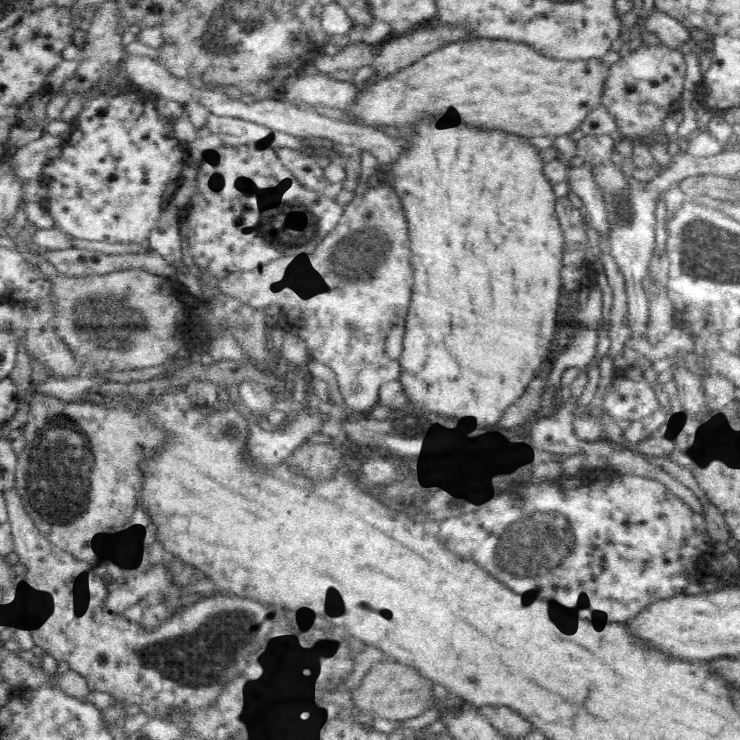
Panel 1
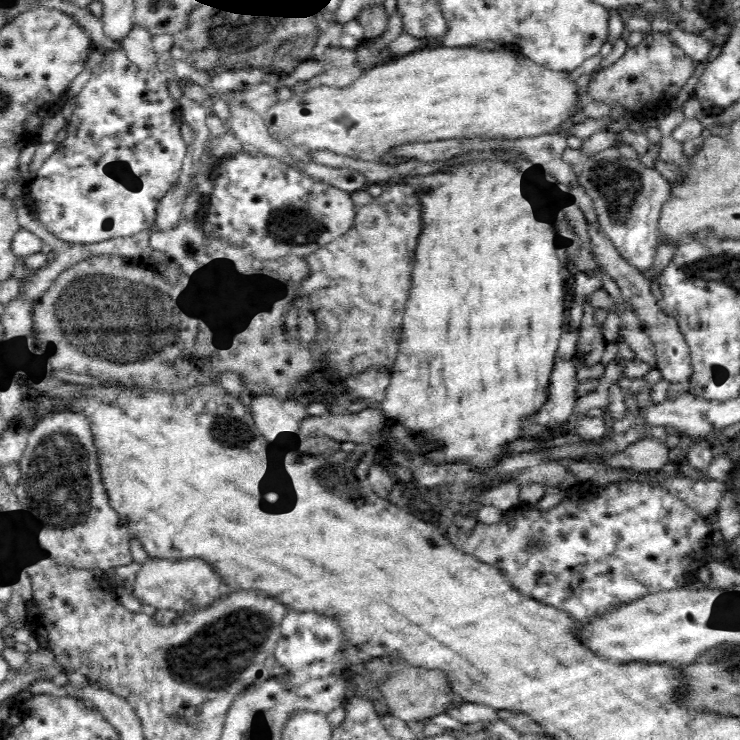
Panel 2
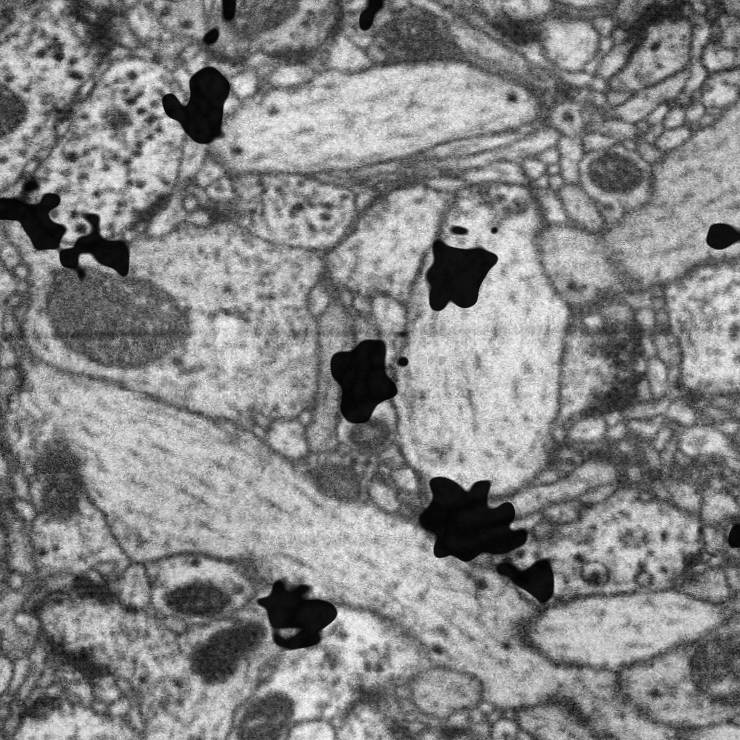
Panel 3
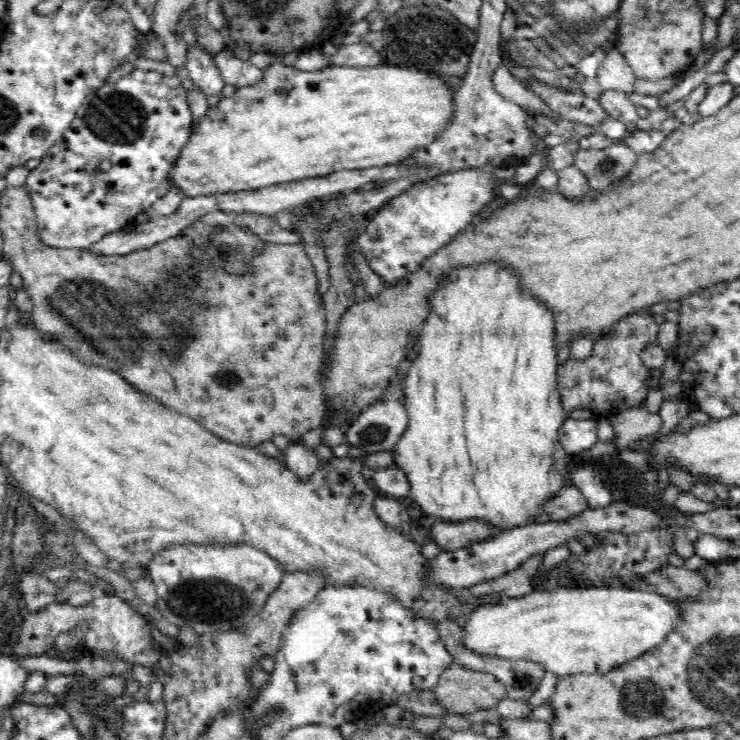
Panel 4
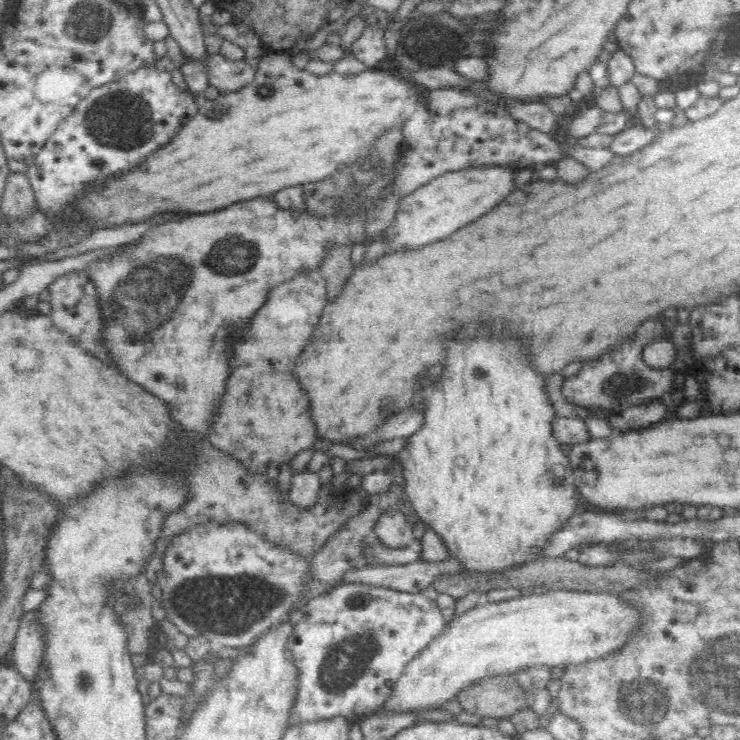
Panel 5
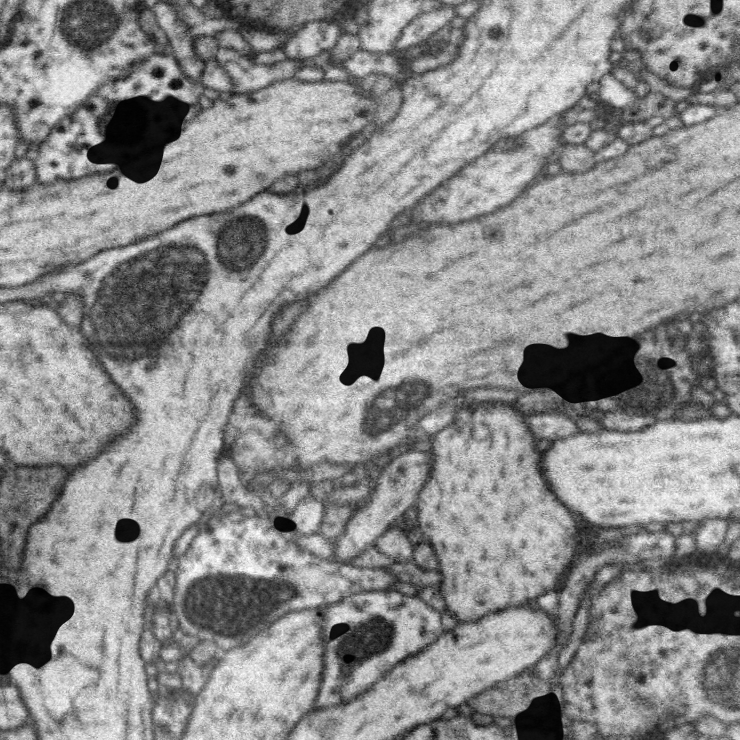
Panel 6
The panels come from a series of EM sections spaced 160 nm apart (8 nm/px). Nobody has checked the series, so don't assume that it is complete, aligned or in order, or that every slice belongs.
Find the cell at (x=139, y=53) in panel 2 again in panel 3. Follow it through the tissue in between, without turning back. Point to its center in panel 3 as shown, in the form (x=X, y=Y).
(x=144, y=23)

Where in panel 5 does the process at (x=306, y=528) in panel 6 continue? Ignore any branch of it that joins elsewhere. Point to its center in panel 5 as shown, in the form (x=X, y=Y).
(x=305, y=486)

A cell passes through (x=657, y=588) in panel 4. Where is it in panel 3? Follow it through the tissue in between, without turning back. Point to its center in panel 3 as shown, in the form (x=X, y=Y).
(x=713, y=586)

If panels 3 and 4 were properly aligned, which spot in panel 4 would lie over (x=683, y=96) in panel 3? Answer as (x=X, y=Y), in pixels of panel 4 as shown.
(x=683, y=96)

